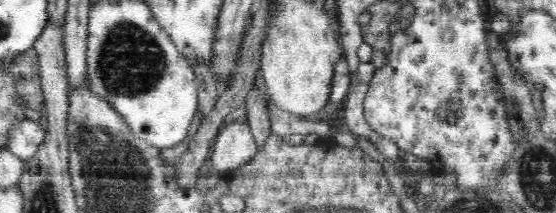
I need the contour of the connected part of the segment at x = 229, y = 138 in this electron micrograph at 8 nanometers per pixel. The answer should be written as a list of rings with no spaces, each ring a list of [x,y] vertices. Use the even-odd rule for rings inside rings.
[[[238,120],[228,126],[224,125],[208,159],[212,161],[212,172],[224,178],[242,166],[249,165],[259,152],[252,133],[247,121]]]

